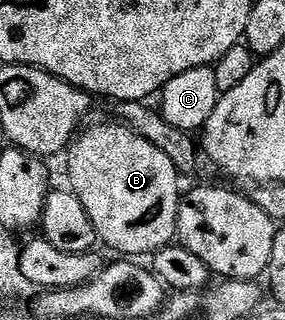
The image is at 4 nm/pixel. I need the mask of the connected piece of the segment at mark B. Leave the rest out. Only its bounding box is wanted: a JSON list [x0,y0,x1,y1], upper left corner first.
[68,123,180,258]

